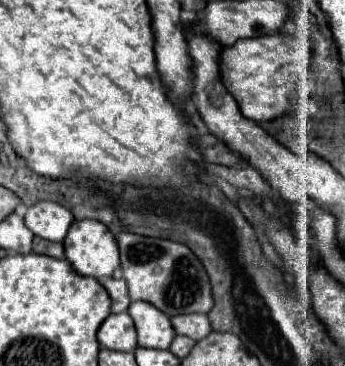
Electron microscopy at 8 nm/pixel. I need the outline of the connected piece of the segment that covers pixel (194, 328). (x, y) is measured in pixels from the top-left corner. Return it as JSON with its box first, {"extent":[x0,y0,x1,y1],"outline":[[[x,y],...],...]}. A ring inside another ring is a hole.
{"extent":[172,313,212,341],"outline":[[[202,313],[176,315],[176,317],[172,317],[172,327],[178,335],[186,335],[186,337],[196,339],[196,341],[200,341],[212,333],[210,319],[208,319],[208,315],[202,315]]]}

